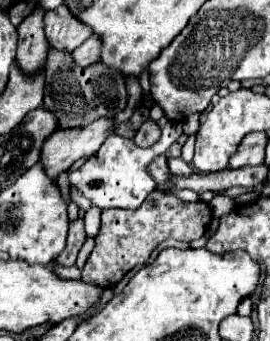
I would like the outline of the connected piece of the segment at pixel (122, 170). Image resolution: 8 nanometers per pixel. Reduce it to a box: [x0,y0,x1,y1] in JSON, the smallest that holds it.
[68,122,182,208]

